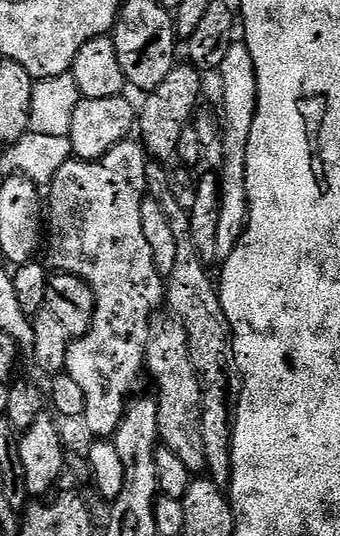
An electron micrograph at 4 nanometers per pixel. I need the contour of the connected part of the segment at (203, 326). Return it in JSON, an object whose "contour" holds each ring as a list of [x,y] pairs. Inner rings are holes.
{"contour":[[[149,161],[148,167],[146,168],[146,184],[148,185],[147,193],[154,200],[158,200],[158,204],[164,212],[166,212],[166,218],[170,220],[170,228],[174,231],[174,240],[178,240],[178,253],[174,260],[174,272],[170,272],[166,275],[166,306],[167,309],[172,309],[174,313],[175,321],[182,324],[182,328],[186,328],[186,336],[190,340],[190,360],[194,364],[194,372],[200,376],[200,387],[202,388],[202,441],[206,447],[206,464],[208,465],[206,474],[207,477],[211,478],[212,481],[216,482],[222,488],[231,487],[232,484],[232,423],[234,421],[234,408],[240,403],[240,387],[242,385],[240,381],[240,369],[236,363],[236,357],[234,356],[234,348],[232,347],[232,325],[226,320],[226,312],[222,308],[220,303],[220,292],[217,283],[208,275],[209,267],[202,260],[202,256],[198,252],[198,248],[194,248],[194,240],[192,239],[192,233],[190,232],[190,220],[188,219],[188,210],[180,203],[180,198],[178,195],[172,191],[172,182],[168,179],[168,174],[163,165],[158,161]]]}

